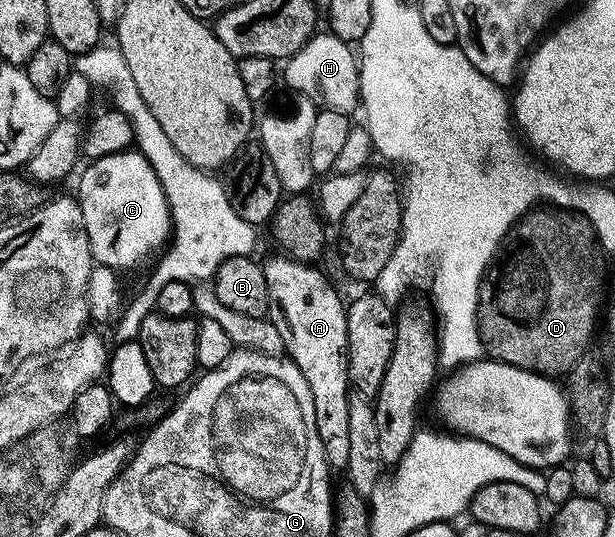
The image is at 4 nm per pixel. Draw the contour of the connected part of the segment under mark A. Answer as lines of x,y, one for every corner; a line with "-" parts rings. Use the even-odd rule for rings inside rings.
275,252
268,262
262,263
262,268
271,301
269,320
277,332
281,332
286,357
301,368
301,376
305,376
305,384
309,384
309,392
313,392
313,420
317,420
317,436
321,436
321,448
325,452
327,465
332,471
346,471
349,464
348,419
352,388
347,371
347,307
344,299
339,299
338,292
327,287
318,265
297,262
285,253

